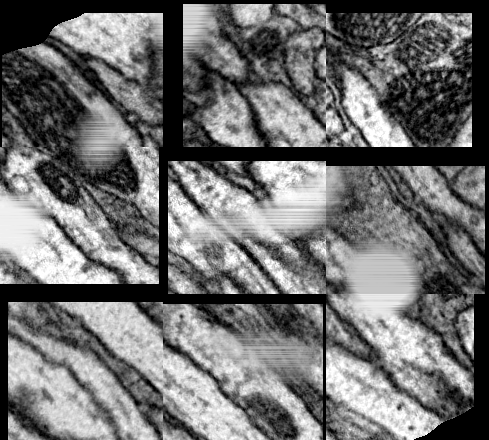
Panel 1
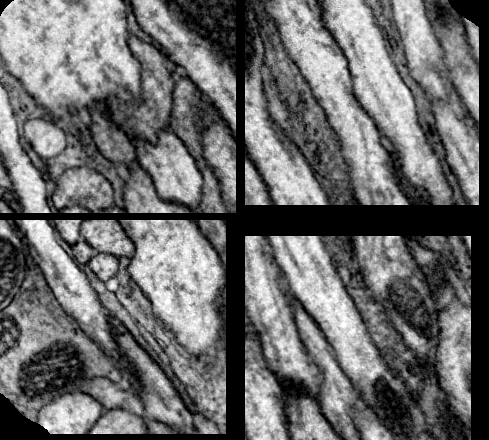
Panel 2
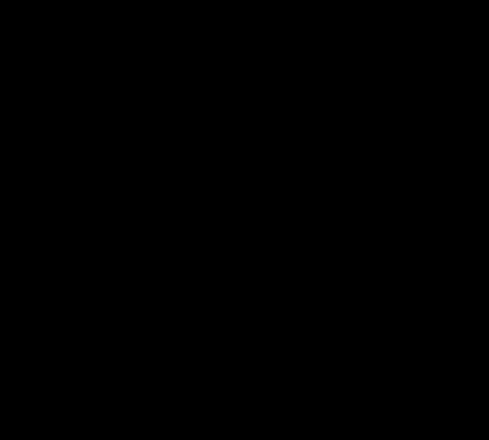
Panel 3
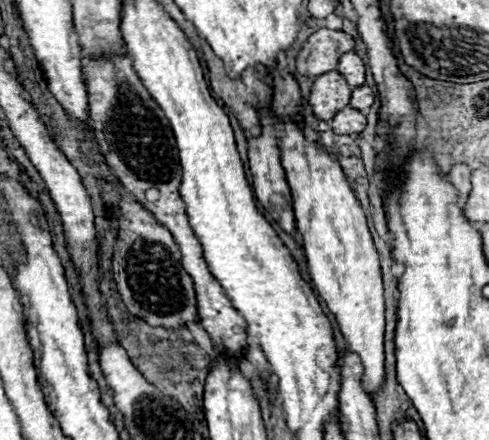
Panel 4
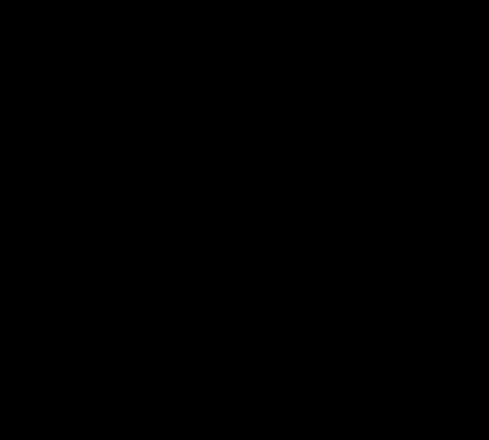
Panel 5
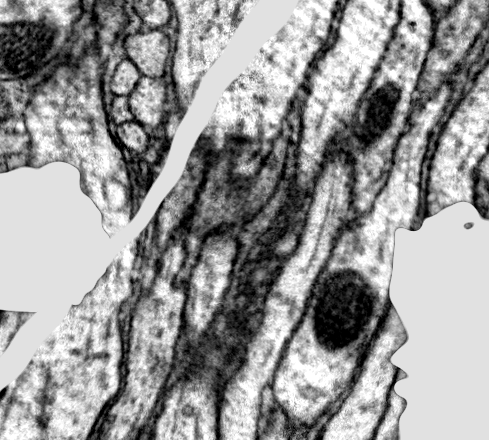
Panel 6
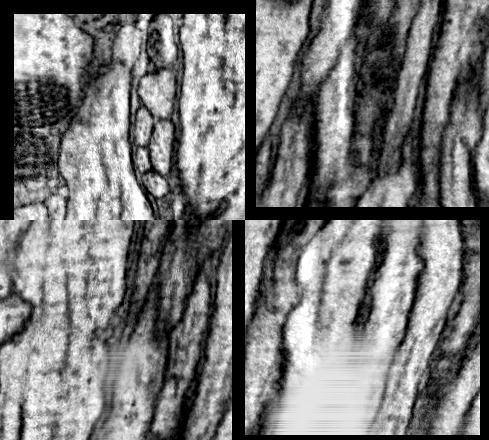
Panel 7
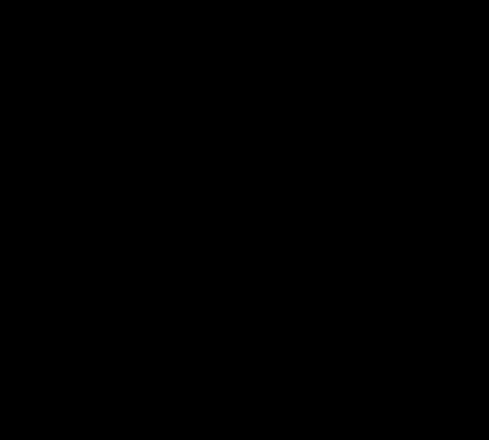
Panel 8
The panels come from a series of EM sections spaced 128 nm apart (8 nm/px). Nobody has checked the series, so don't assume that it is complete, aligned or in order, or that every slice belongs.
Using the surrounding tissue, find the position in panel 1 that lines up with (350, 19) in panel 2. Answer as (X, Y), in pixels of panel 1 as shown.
(42, 257)

